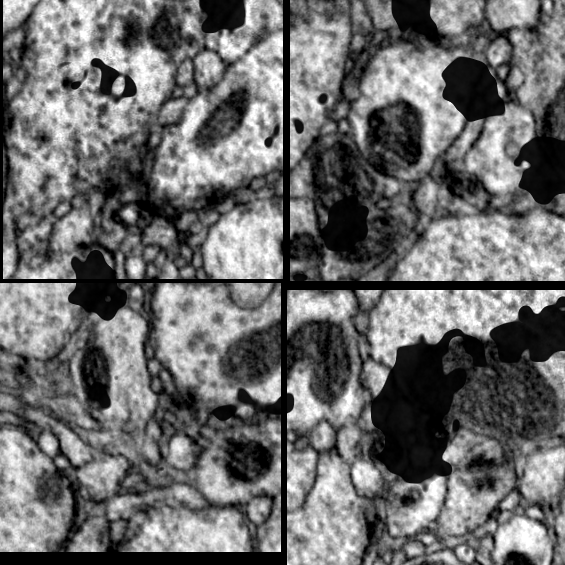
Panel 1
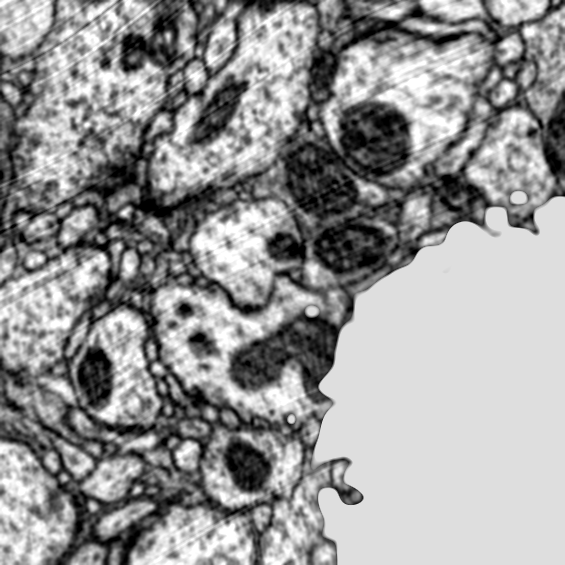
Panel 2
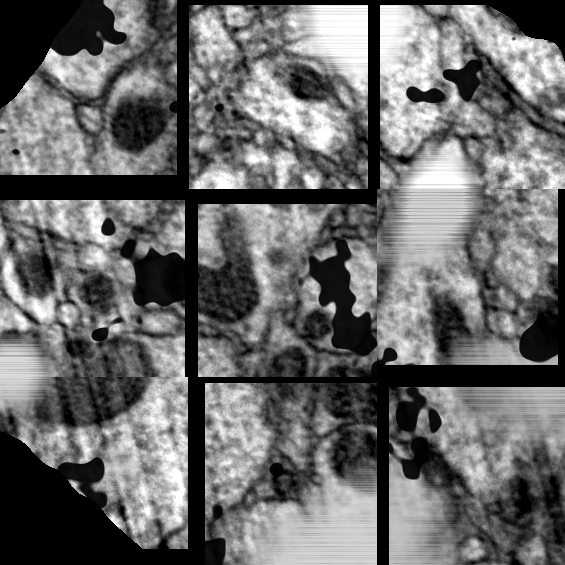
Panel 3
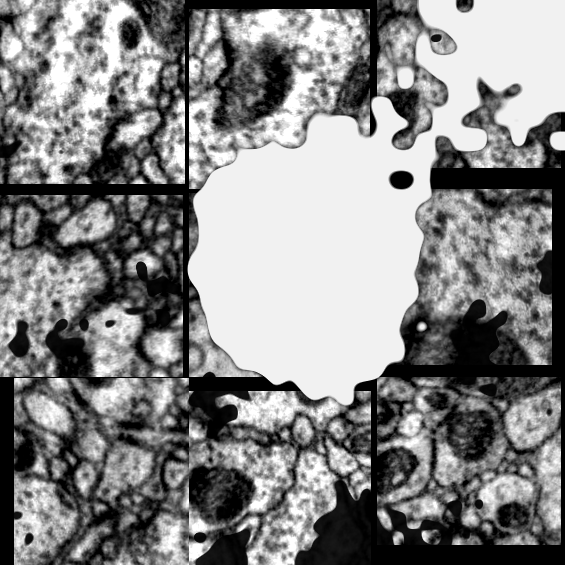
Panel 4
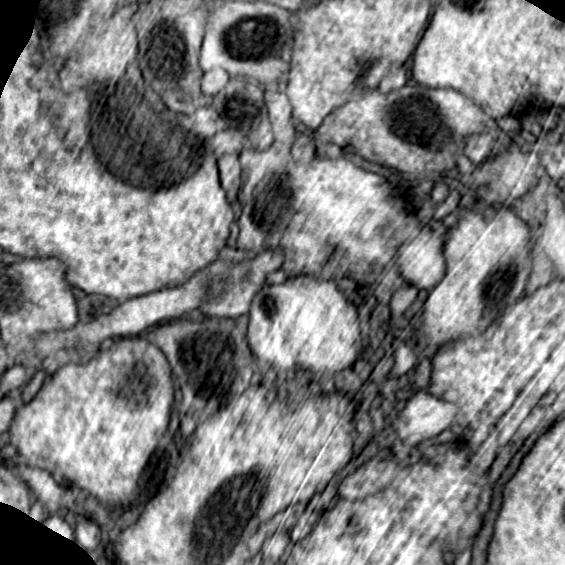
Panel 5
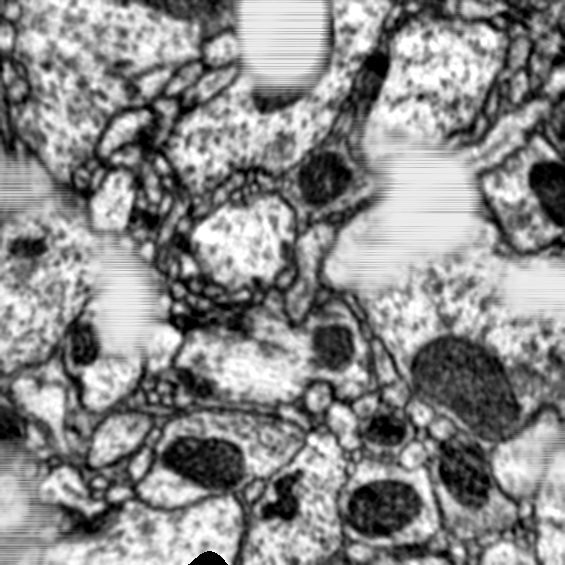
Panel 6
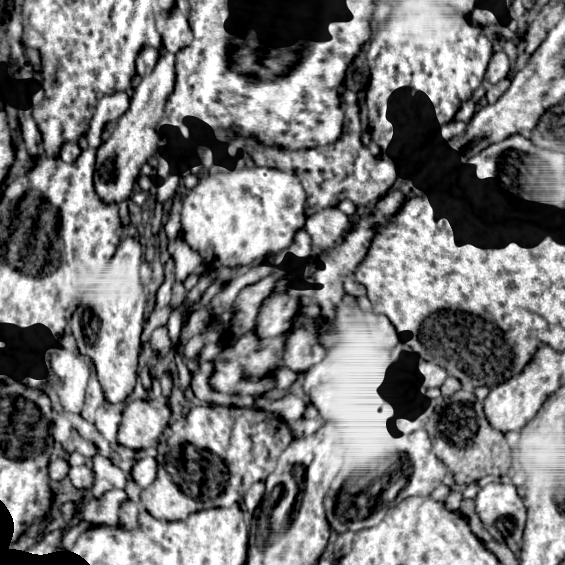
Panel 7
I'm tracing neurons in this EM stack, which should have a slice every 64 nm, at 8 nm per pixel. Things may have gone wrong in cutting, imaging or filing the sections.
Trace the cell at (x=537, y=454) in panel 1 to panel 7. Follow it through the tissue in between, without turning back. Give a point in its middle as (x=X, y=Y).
(x=511, y=405)

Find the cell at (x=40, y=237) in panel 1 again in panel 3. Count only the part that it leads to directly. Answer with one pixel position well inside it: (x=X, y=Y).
(x=472, y=122)

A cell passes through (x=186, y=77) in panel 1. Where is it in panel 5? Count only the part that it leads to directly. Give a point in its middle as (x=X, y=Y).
(x=306, y=521)

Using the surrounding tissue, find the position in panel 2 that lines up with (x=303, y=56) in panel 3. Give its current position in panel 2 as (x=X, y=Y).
(x=73, y=384)

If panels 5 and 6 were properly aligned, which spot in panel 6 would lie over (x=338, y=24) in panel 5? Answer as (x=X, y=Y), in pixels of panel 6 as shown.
(x=315, y=539)

